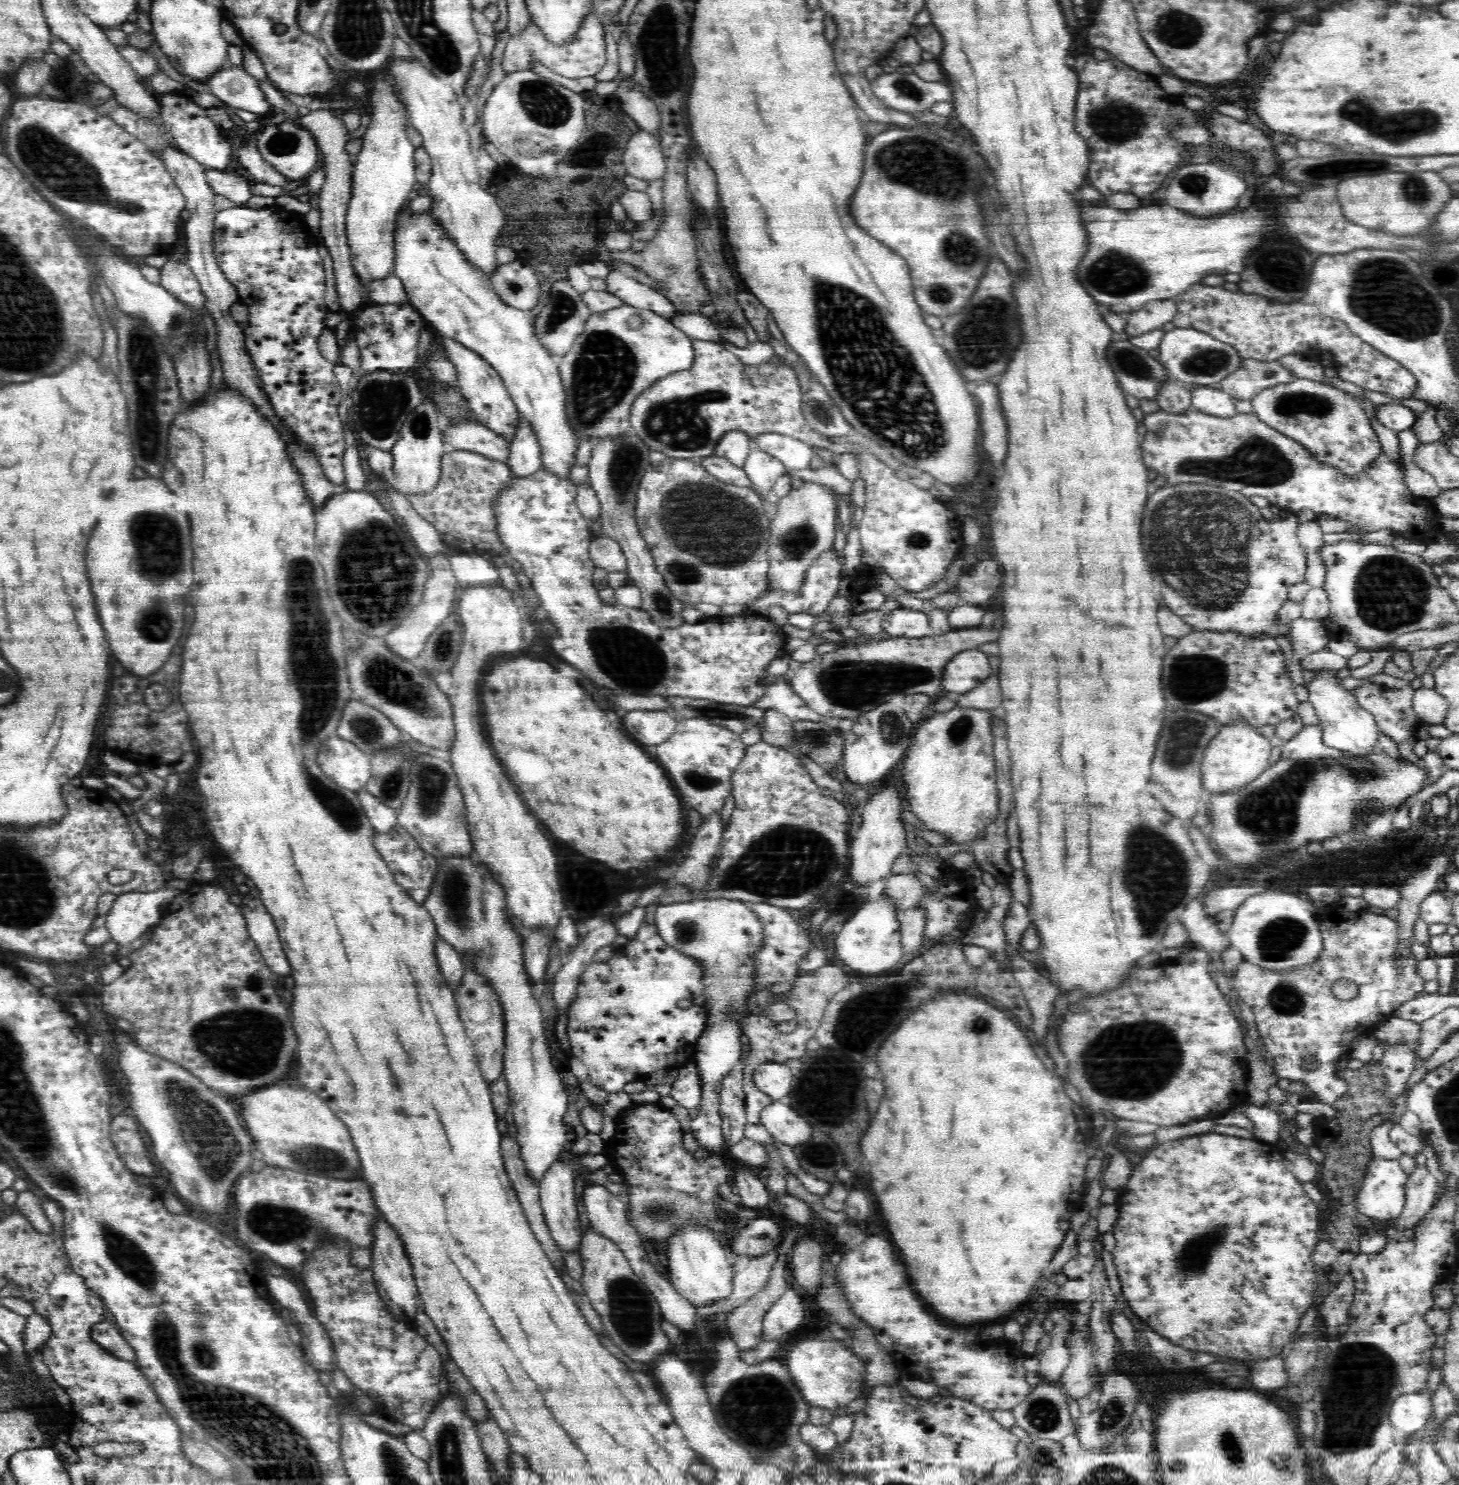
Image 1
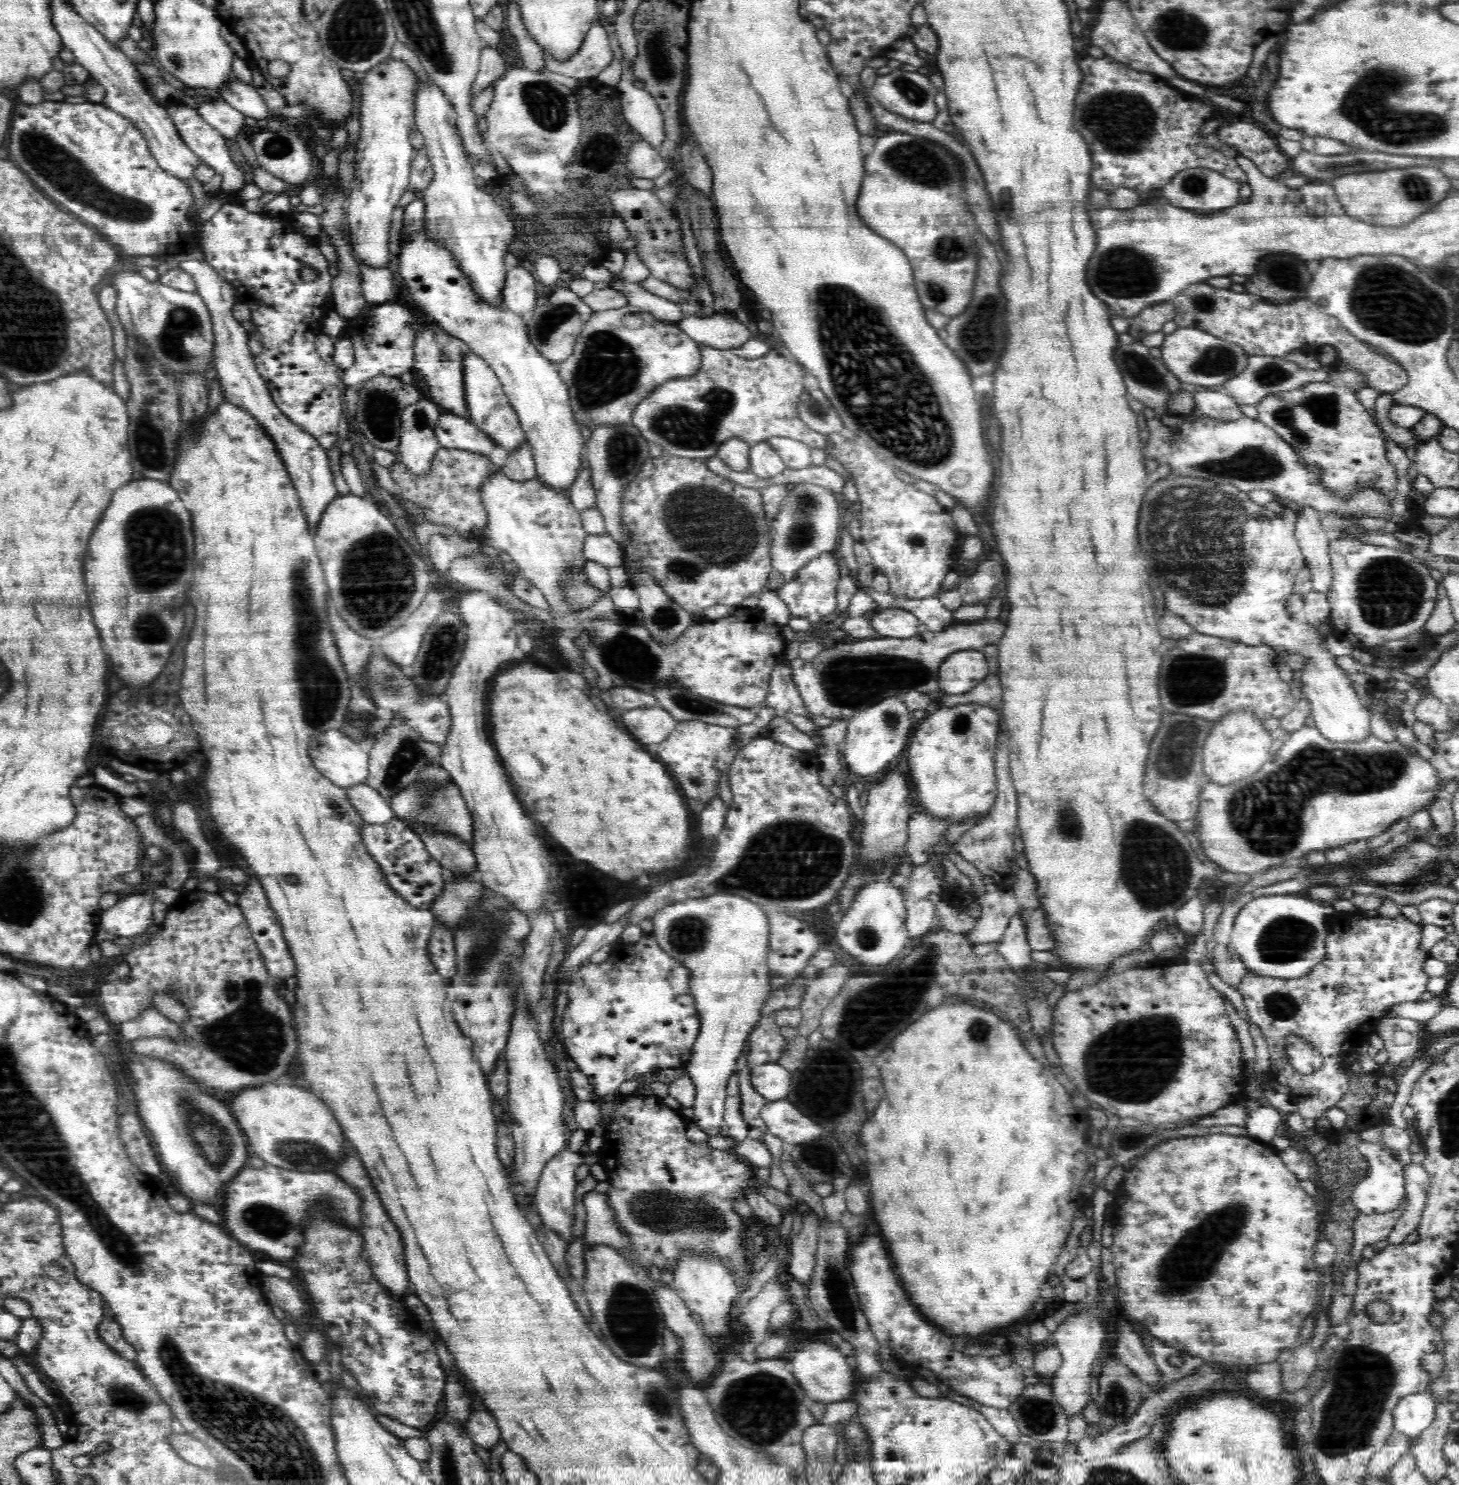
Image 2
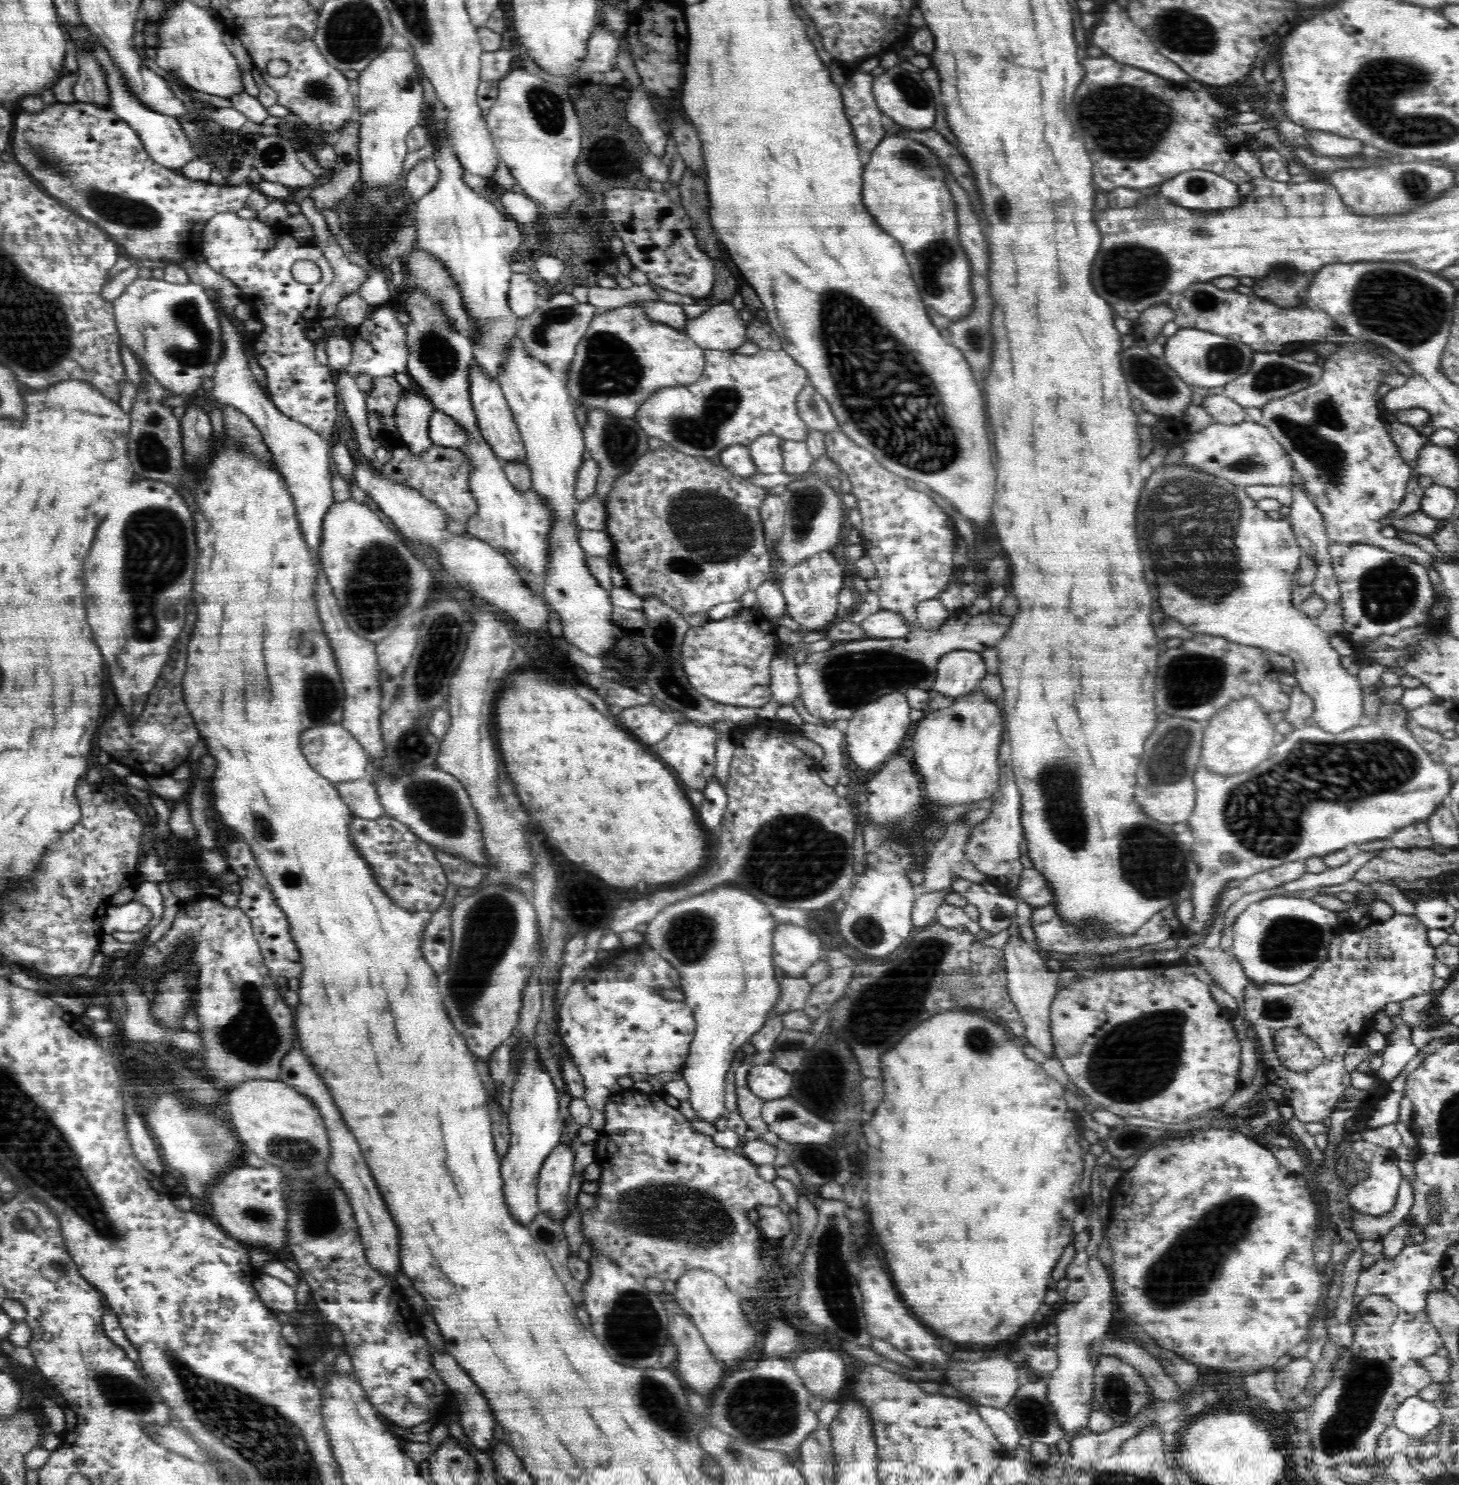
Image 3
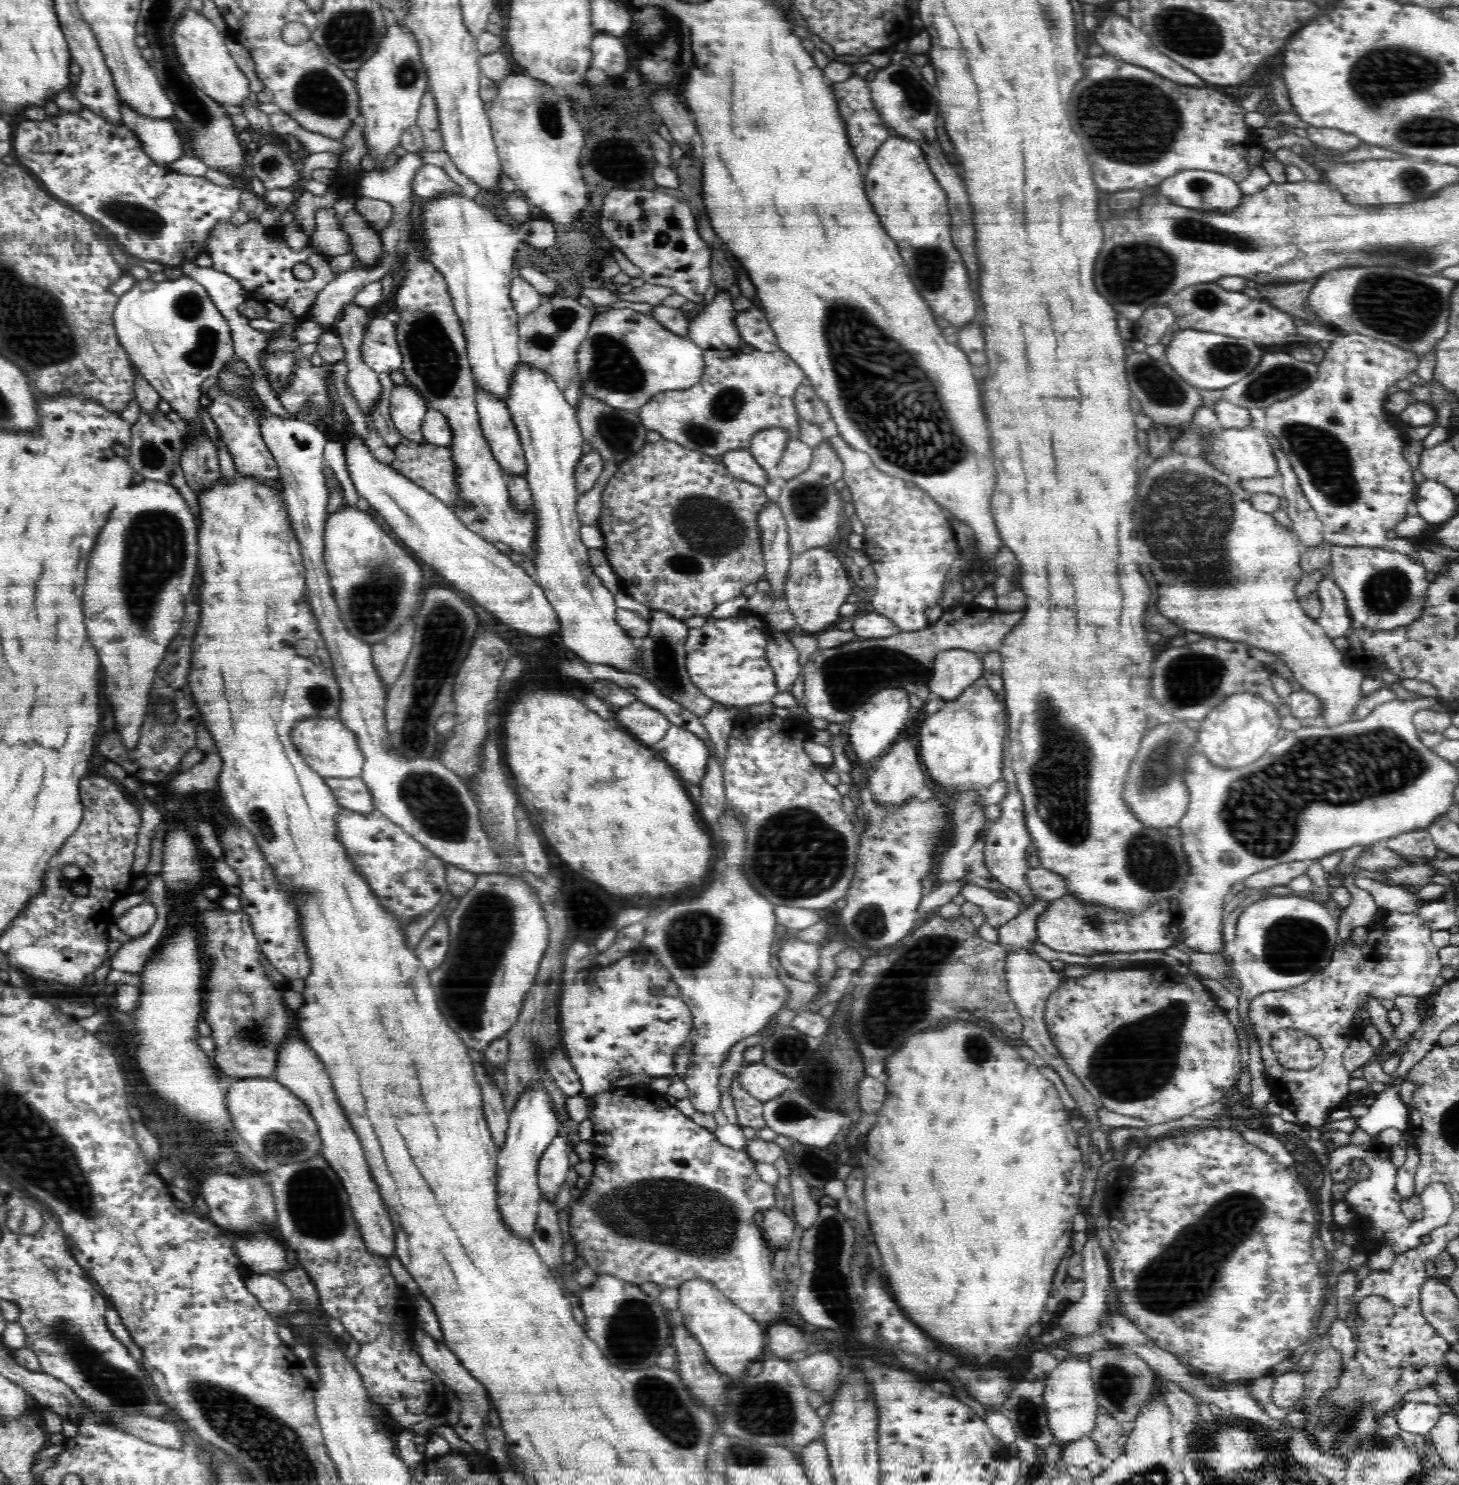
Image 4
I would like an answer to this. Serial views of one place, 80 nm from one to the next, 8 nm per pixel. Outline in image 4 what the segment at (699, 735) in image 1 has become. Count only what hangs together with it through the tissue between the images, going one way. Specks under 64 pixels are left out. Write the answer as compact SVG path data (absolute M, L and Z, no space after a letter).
M678 726L668 728L664 738L649 745L688 785L699 785L706 774L710 749L706 741Z

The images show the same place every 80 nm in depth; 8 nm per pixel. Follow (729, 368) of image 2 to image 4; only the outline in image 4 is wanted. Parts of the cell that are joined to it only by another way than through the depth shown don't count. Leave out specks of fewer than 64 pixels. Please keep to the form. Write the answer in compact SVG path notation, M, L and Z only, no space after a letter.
M705 349L704 374L698 384L654 396L638 409L642 426L659 432L688 450L710 457L749 450L754 434L772 426L786 427L791 439L800 437L794 394L806 382L805 372L782 349L742 353L731 349Z

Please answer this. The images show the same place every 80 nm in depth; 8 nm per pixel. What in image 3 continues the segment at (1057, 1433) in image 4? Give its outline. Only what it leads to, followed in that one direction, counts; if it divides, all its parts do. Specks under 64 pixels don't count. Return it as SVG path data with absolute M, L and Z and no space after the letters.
M1097 1256L1090 1257L1088 1292L1086 1296L1073 1304L1069 1304L1056 1316L1058 1368L1047 1374L1048 1399L1054 1405L1058 1423L1066 1431L1066 1437L1086 1432L1088 1417L1092 1412L1092 1394L1094 1388L1094 1364L1090 1362L1092 1344L1110 1330L1112 1320L1113 1282L1111 1272Z

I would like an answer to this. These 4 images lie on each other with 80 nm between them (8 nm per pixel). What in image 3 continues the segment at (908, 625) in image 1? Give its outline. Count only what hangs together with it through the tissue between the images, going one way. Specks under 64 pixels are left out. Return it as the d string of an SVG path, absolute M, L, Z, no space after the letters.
M880 609L870 614L860 624L868 638L904 638L912 629L904 617L890 610Z

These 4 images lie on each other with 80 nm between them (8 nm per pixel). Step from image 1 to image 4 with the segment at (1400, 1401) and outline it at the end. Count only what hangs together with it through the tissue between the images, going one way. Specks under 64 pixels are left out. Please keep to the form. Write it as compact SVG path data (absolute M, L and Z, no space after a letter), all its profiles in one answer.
M1406 1401L1395 1419L1400 1429L1427 1437L1441 1416L1439 1405Z

